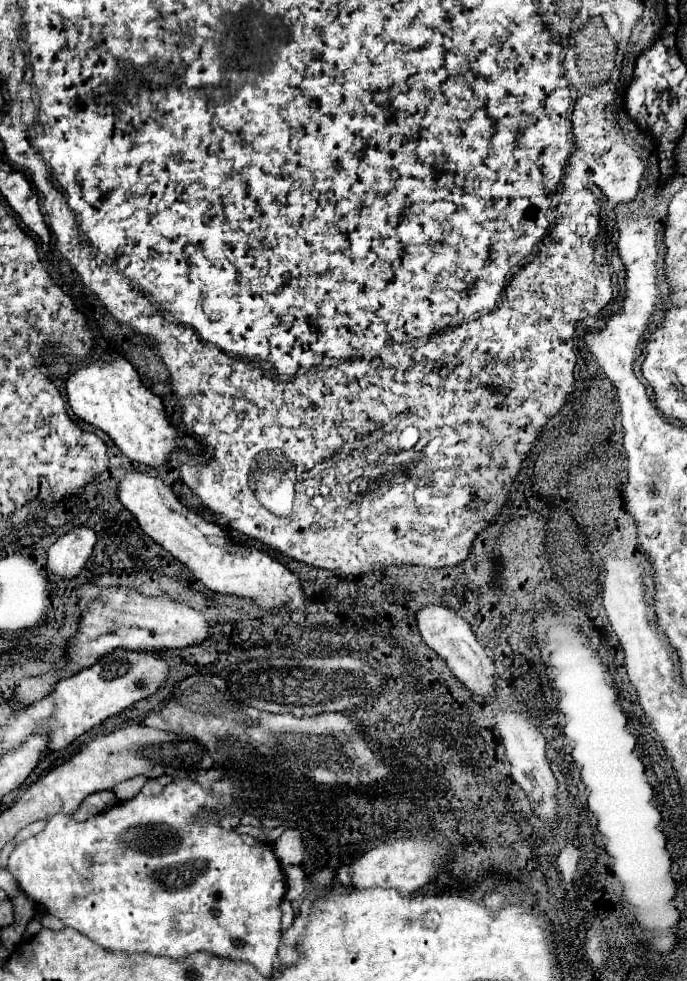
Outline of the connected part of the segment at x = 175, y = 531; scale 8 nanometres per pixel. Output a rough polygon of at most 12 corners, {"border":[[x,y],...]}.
{"border":[[131,468],[117,498],[209,590],[303,606],[295,574],[233,544],[161,478]]}

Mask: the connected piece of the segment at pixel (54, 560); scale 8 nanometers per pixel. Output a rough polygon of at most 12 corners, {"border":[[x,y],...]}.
{"border":[[77,526],[47,552],[47,566],[59,578],[81,572],[97,534]]}

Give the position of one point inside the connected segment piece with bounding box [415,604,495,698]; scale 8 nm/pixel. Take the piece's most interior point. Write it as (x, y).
(447, 633)

